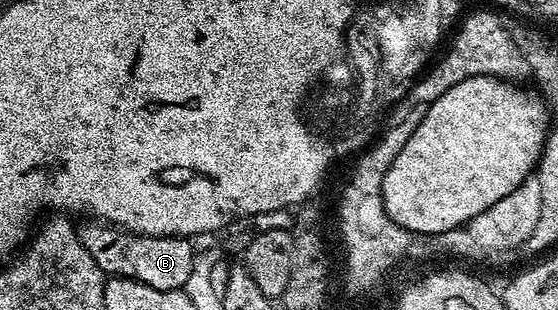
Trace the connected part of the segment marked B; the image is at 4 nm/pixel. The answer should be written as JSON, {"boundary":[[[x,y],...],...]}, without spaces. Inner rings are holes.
{"boundary":[[[97,228],[83,234],[93,253],[95,264],[109,278],[130,278],[160,290],[184,290],[187,276],[191,276],[195,257],[194,243],[187,238],[145,238],[116,228]]]}

